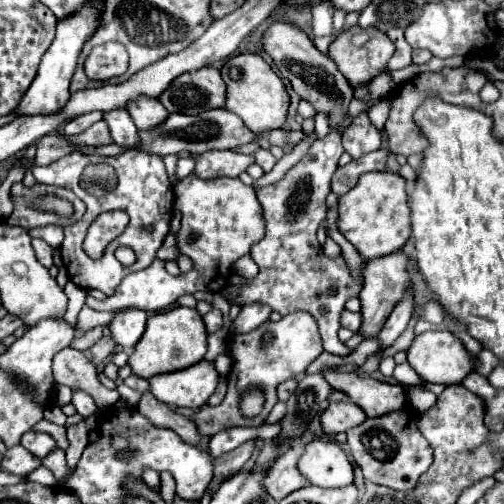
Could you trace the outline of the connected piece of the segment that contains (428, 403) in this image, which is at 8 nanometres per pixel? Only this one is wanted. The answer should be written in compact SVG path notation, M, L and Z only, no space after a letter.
M403 386L407 390L407 400L411 406L415 406L417 412L425 412L430 409L436 402L437 396L431 390L421 390L421 388L409 388Z

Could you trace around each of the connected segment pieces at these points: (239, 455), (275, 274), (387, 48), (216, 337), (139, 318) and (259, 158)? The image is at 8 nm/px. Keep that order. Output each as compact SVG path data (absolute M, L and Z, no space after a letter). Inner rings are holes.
M253 440L245 442L245 444L239 446L237 450L231 450L231 452L221 454L221 458L213 458L213 480L211 480L211 484L207 486L207 492L209 492L209 494L215 494L221 482L225 482L225 480L231 478L237 470L243 468L243 464L251 458L251 452L253 452Z
M329 132L325 138L313 140L307 154L279 182L257 190L257 200L265 218L265 236L251 246L251 258L259 266L259 274L251 280L233 274L229 284L241 286L241 292L233 300L237 306L261 302L283 316L297 310L309 310L317 318L323 348L335 356L349 356L351 348L337 338L337 330L345 302L359 296L363 278L351 276L343 254L337 258L325 256L323 246L315 238L319 222L325 220L325 198L331 192L331 176L337 170L341 156L339 150L343 152L341 136Z
M353 28L349 32L343 32L329 46L329 56L345 74L349 84L353 84L355 88L383 74L387 70L387 62L393 56L393 52L395 52L393 42L383 32L377 32L373 28L367 30ZM355 34L359 34L365 40L363 46L353 46L351 38Z
M217 330L213 334L209 334L209 350L205 354L207 362L215 362L215 358L219 356L219 352L223 352L225 348L225 338L229 336L229 330Z
M127 310L127 312L117 314L111 320L109 330L121 348L131 350L141 340L141 336L145 332L145 322L147 322L145 310Z
M257 148L253 152L253 158L255 158L255 164L259 164L265 172L269 172L273 166L275 166L275 156L269 152L269 150L263 150L263 148Z

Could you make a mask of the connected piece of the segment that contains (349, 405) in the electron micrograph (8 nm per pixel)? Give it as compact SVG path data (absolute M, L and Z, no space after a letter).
M331 402L327 410L321 414L321 430L327 436L333 436L337 432L347 432L349 428L361 424L365 420L365 412L353 404L353 402Z

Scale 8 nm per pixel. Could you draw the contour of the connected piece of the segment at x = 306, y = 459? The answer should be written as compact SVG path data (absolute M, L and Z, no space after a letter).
M313 440L299 460L301 474L321 488L343 488L353 482L353 466L347 454L331 440Z

